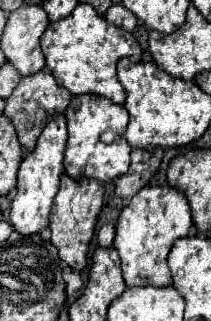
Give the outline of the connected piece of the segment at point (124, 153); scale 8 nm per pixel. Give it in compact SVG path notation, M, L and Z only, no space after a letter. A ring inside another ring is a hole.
M84 95L74 97L64 115L68 121L68 147L64 153L64 167L68 177L76 181L82 177L92 177L100 183L108 183L128 171L132 147L124 137L128 113L122 105L114 105L104 97Z

